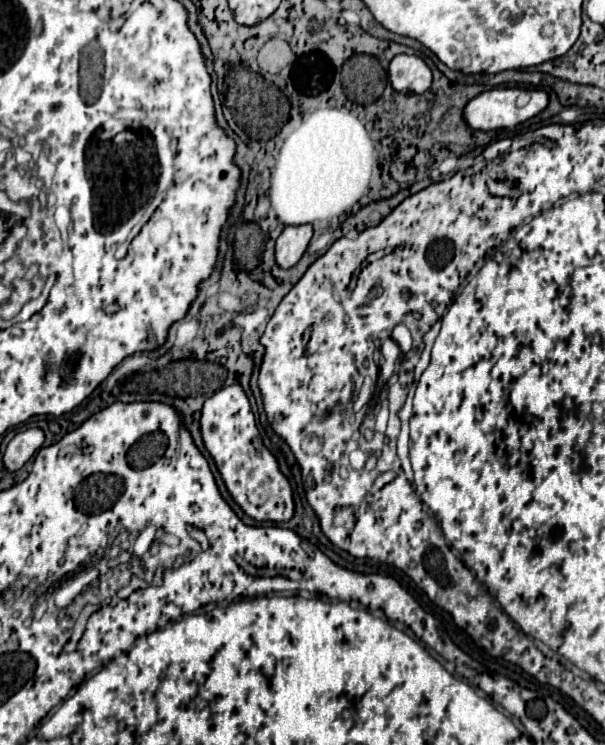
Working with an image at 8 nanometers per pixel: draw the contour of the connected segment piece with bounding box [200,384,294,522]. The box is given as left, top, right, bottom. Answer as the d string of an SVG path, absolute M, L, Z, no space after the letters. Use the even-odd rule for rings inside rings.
M240 384L222 388L206 398L200 410L200 434L230 496L250 518L258 522L288 522L292 518L294 500L290 482L280 472L276 458L262 444L250 402Z

